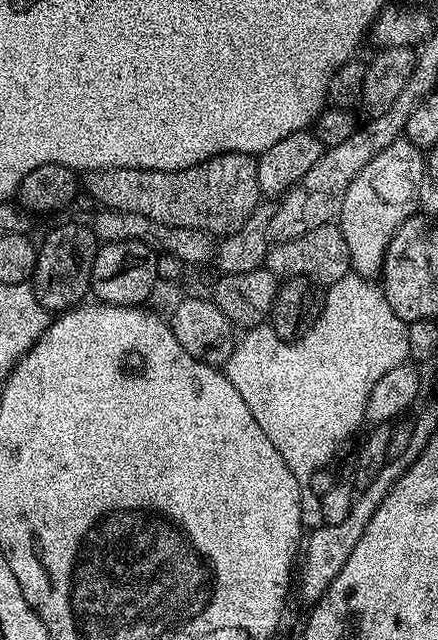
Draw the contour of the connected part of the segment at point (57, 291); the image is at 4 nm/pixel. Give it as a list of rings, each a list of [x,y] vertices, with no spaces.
[[[66,222],[58,226],[38,246],[38,259],[34,269],[32,285],[36,300],[45,310],[65,312],[73,310],[83,301],[85,294],[91,293],[90,277],[92,264],[98,254],[99,241],[89,225],[81,226],[78,222]]]

